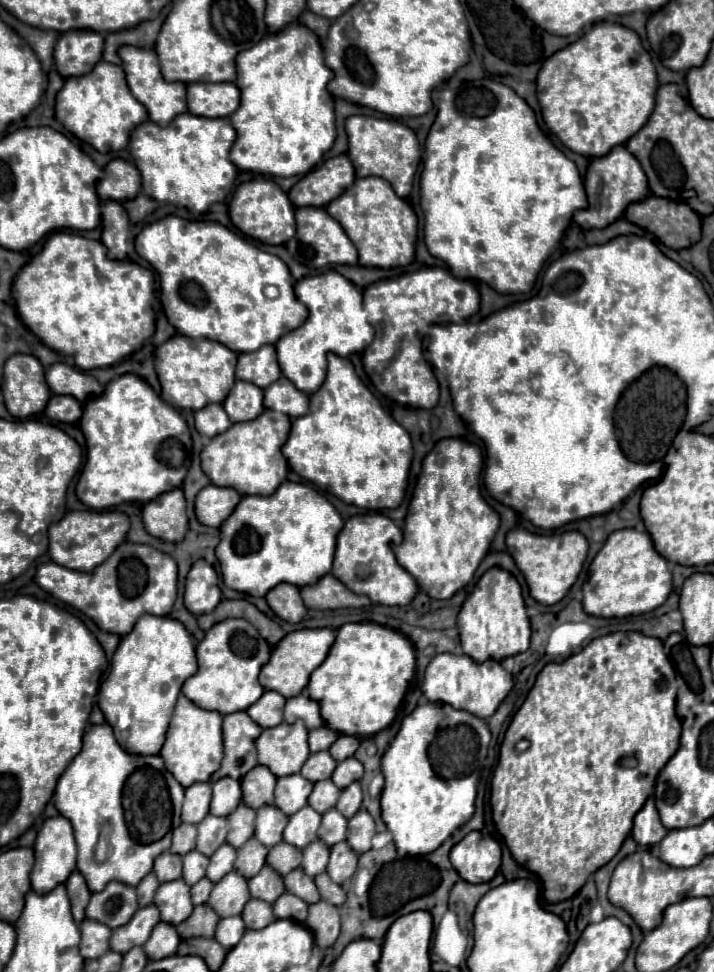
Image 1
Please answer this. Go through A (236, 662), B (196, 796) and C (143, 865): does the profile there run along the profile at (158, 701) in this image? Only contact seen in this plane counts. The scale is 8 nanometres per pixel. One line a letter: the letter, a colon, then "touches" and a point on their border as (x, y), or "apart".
A: touches (195, 671)
B: apart
C: touches (122, 746)

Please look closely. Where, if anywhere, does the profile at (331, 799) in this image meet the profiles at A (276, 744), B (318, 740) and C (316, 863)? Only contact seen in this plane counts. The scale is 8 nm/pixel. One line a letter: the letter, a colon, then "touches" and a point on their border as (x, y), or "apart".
A: apart
B: apart
C: apart

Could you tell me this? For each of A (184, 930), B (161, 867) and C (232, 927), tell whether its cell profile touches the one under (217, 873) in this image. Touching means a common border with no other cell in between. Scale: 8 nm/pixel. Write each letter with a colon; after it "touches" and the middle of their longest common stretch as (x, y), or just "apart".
A: apart
B: apart
C: apart

